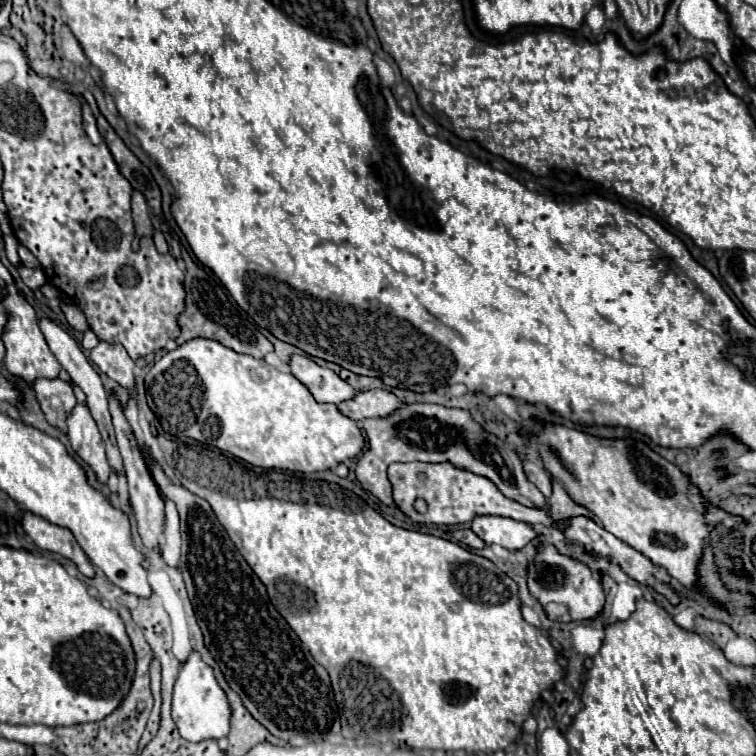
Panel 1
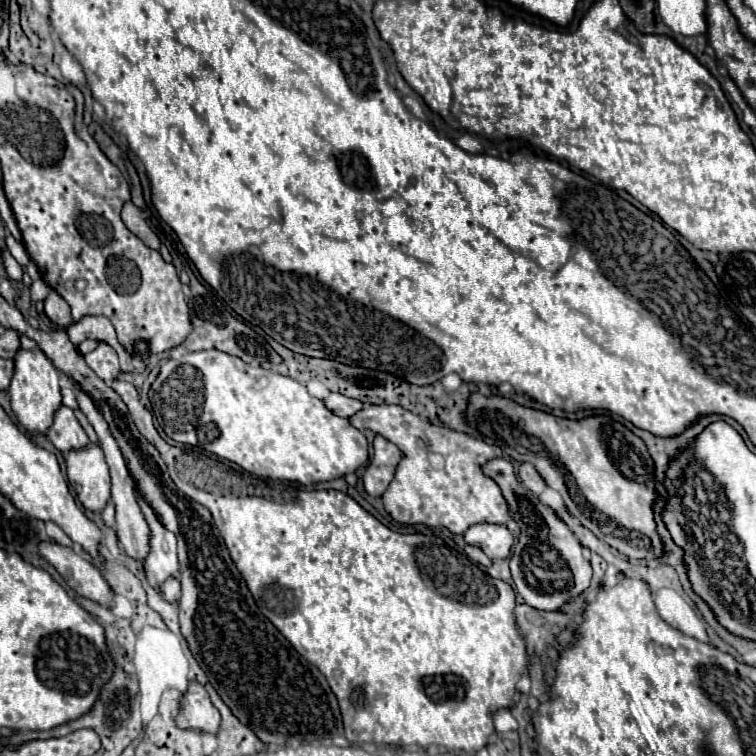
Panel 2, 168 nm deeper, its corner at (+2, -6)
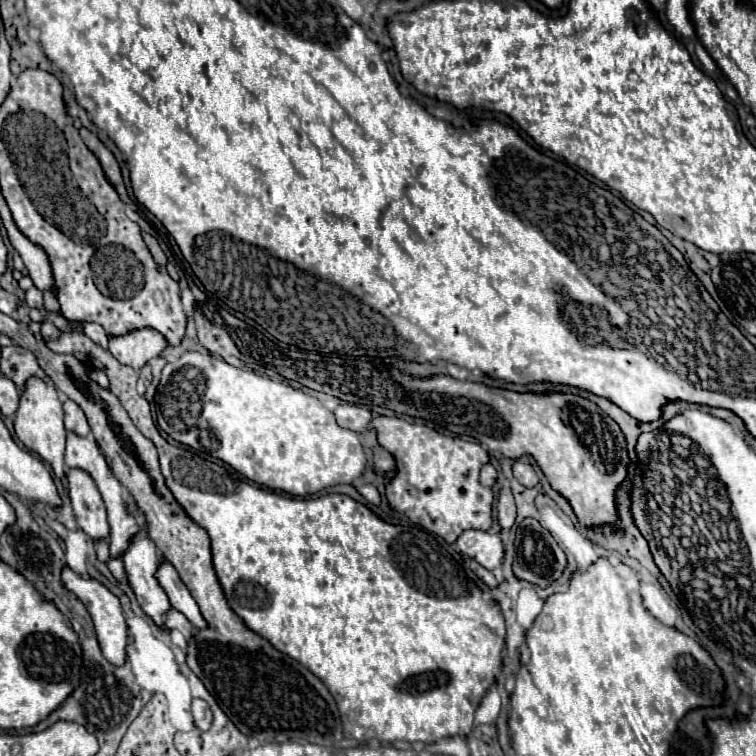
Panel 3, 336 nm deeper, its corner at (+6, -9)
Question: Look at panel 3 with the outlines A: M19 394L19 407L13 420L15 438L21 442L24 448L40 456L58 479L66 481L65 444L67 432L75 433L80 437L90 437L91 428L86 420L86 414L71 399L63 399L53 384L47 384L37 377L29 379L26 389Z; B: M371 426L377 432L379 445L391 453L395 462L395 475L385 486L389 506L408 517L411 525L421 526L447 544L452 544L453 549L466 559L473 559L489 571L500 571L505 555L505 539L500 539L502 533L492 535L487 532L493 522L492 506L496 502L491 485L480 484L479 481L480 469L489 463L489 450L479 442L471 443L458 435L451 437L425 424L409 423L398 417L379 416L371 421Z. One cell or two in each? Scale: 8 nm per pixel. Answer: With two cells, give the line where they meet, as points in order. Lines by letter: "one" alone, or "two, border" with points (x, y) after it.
A: two, border (63, 399), (62, 422), (67, 431)
B: two, border (486, 532), (479, 529), (464, 530), (452, 545)

